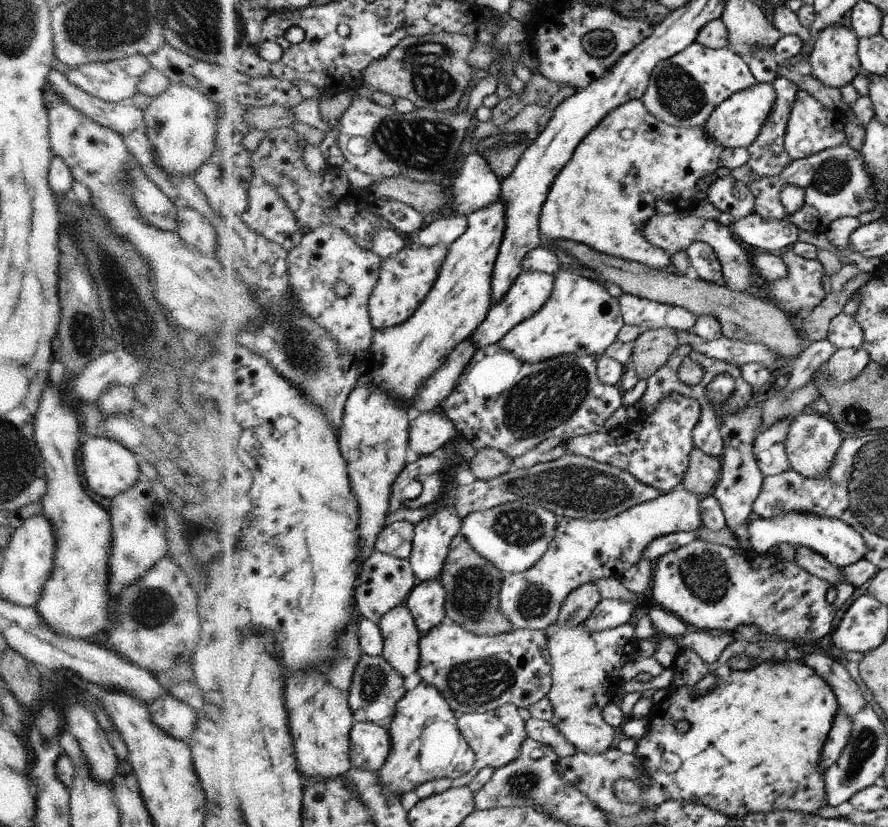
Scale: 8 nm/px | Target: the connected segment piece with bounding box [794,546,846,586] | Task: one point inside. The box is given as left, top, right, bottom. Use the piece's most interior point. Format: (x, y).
(813, 563)

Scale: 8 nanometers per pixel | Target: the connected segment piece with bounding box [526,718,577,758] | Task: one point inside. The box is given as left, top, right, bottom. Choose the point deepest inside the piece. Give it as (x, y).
(540, 731)

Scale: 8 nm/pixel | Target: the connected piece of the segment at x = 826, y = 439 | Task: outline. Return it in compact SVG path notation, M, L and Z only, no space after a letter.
M812 409L795 415L784 442L790 468L805 478L822 478L828 474L844 439L845 435L840 433L834 422L828 422L828 418L818 416L818 412L812 412Z

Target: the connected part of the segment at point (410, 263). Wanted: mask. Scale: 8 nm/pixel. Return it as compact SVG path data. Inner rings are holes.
M417 241L408 244L398 256L383 260L380 283L371 299L371 316L377 331L402 325L416 315L439 282L448 254L450 247L446 244L424 246Z

